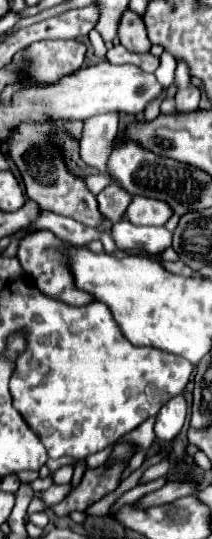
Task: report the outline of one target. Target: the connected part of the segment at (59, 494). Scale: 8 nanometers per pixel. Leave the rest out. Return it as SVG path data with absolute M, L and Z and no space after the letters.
M52 484L52 486L50 486L48 490L44 490L44 492L34 492L34 498L40 498L46 508L52 508L52 506L60 504L60 500L64 500L64 496L68 494L68 490L70 490L70 484L66 484L66 486L56 486L56 484Z

